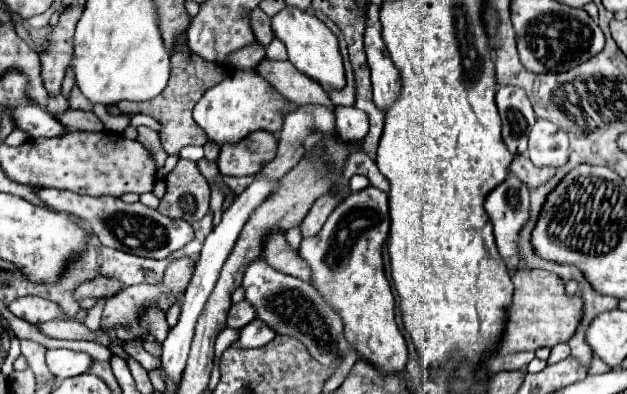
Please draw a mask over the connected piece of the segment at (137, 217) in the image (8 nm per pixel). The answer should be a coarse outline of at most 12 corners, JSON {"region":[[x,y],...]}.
{"region":[[38,189],[106,247],[166,259],[194,239],[140,201]]}

